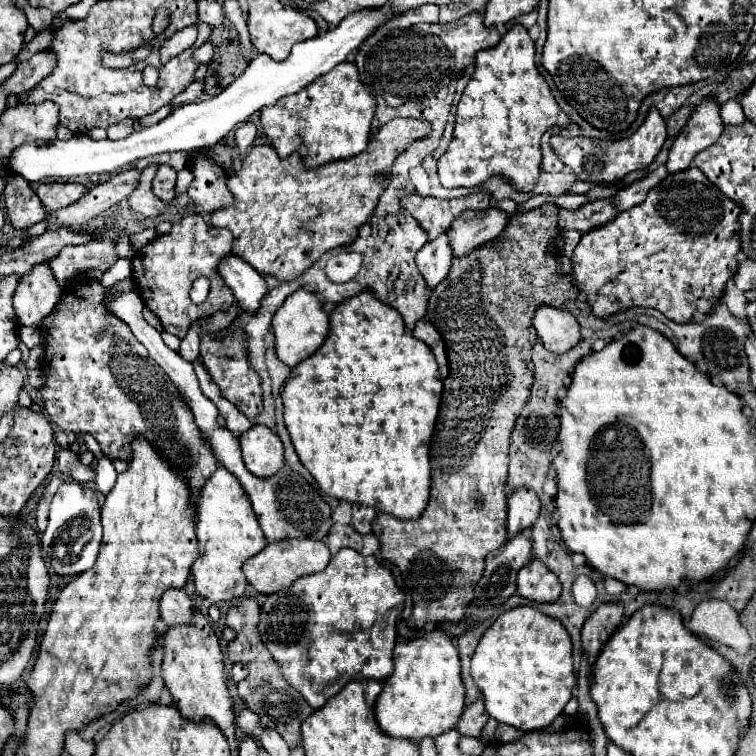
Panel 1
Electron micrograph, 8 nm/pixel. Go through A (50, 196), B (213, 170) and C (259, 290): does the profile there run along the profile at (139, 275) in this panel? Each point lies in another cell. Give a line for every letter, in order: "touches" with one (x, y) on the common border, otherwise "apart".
A: apart
B: touches (200, 213)
C: touches (223, 279)

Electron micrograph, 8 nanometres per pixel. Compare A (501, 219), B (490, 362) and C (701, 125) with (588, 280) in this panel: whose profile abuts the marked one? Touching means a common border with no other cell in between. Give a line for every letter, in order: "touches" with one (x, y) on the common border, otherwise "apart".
A: apart
B: touches (574, 284)
C: touches (680, 170)

